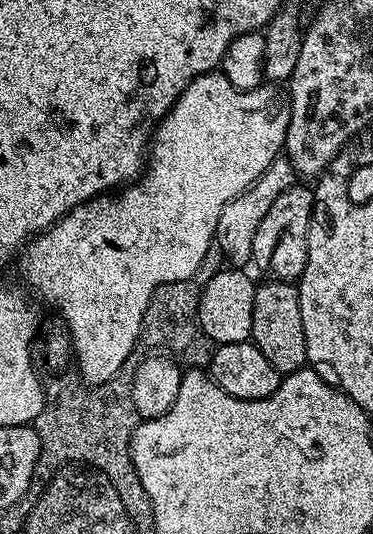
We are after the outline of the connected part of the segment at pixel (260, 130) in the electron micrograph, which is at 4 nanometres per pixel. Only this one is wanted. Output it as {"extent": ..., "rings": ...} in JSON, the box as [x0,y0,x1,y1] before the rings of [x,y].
{"extent":[16,71,290,386],"rings":[[[221,71],[205,73],[188,87],[176,99],[176,103],[171,107],[170,112],[157,122],[152,134],[152,140],[148,146],[148,160],[144,165],[144,172],[137,183],[127,184],[109,195],[99,195],[90,201],[80,203],[72,211],[68,211],[59,221],[55,221],[49,229],[33,236],[22,246],[17,258],[16,266],[22,272],[22,277],[47,301],[50,305],[55,305],[62,312],[62,317],[66,320],[64,326],[68,334],[73,352],[76,354],[76,365],[80,370],[81,380],[87,386],[102,385],[106,381],[113,381],[119,376],[117,374],[126,365],[126,360],[130,357],[130,352],[134,349],[134,344],[138,341],[138,336],[144,333],[144,322],[146,320],[146,308],[150,306],[150,300],[155,289],[160,285],[165,285],[167,281],[189,281],[198,268],[204,263],[208,251],[215,244],[218,224],[220,223],[220,211],[233,197],[239,197],[256,178],[283,152],[286,136],[288,135],[288,119],[290,118],[290,102],[287,94],[282,93],[277,84],[263,83],[254,89],[237,89],[228,83],[228,79]]]}

